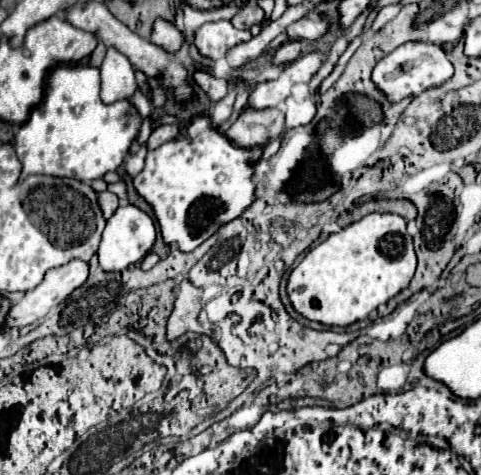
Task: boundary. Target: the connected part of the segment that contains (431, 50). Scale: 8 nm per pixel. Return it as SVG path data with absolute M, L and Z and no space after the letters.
M413 40L413 42L405 42L403 46L399 46L397 50L393 50L391 54L387 54L371 72L371 82L375 84L375 88L379 92L385 94L385 98L391 104L401 102L403 98L411 98L411 96L419 96L425 90L437 88L441 84L445 84L449 78L453 76L453 64L449 62L445 50L441 44L431 44L431 42L423 42L423 40Z

